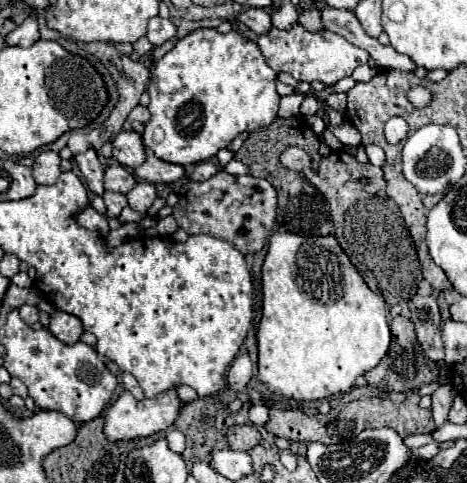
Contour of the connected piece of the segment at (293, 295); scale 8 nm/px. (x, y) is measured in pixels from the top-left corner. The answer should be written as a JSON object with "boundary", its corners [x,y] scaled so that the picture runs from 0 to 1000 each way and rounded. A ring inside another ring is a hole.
{"boundary":[[[593,480],[580,489],[576,497],[576,518],[567,530],[559,561],[559,594],[563,607],[561,652],[550,679],[550,720],[552,720],[552,778],[555,791],[563,791],[580,812],[602,816],[610,824],[627,824],[627,828],[687,828],[713,816],[730,816],[730,812],[747,812],[760,795],[760,783],[790,770],[794,762],[803,762],[816,741],[829,733],[833,725],[833,708],[837,708],[837,683],[833,683],[833,667],[829,667],[829,638],[824,638],[824,621],[803,609],[782,580],[769,571],[769,563],[756,555],[756,547],[747,542],[743,526],[730,518],[726,501],[717,497],[717,489],[640,489],[640,484],[623,484],[623,480]]]}

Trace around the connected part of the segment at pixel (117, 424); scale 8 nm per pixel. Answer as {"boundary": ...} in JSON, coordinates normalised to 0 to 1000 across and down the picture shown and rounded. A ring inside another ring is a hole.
{"boundary":[[[353,807],[328,828],[289,828],[281,812],[259,812],[255,824],[233,841],[225,857],[225,903],[233,911],[281,911],[281,907],[302,907],[302,903],[323,903],[345,890],[358,890],[375,865],[383,861],[388,849],[388,828],[379,820],[379,807]]]}

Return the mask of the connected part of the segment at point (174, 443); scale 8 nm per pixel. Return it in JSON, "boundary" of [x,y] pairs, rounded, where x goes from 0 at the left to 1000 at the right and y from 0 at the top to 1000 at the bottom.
{"boundary":[[[370,890],[358,899],[358,911],[362,911],[362,923],[370,928],[370,936],[392,936],[396,932],[396,907],[388,894]]]}

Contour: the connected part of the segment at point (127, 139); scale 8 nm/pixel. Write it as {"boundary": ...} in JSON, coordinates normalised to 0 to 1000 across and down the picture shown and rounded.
{"boundary":[[[259,273],[242,290],[242,327],[268,348],[293,348],[310,335],[306,286],[293,273]]]}

